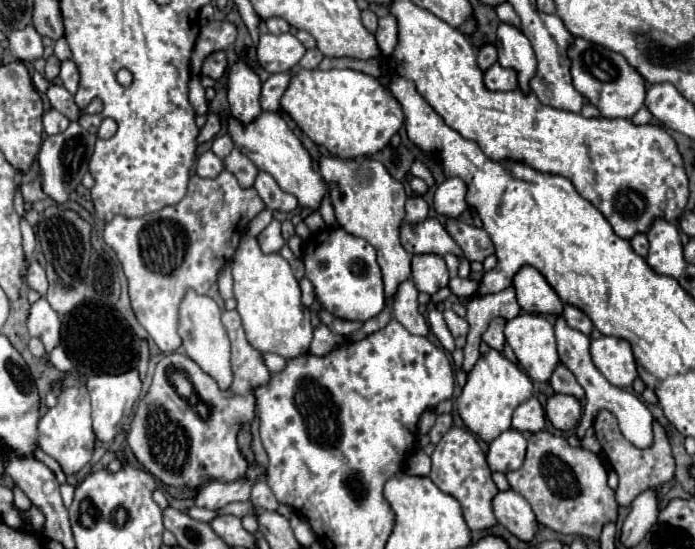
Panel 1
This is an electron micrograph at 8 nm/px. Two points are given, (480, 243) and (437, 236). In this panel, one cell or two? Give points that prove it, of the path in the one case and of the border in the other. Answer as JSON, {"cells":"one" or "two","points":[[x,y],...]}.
{"cells":"two","points":[[445,225],[451,238],[455,240],[458,247],[461,247],[463,256]]}

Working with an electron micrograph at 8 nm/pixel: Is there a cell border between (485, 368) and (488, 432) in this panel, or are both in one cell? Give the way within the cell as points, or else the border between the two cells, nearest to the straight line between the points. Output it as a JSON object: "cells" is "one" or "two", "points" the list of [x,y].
{"cells":"one","points":[[492,403]]}

